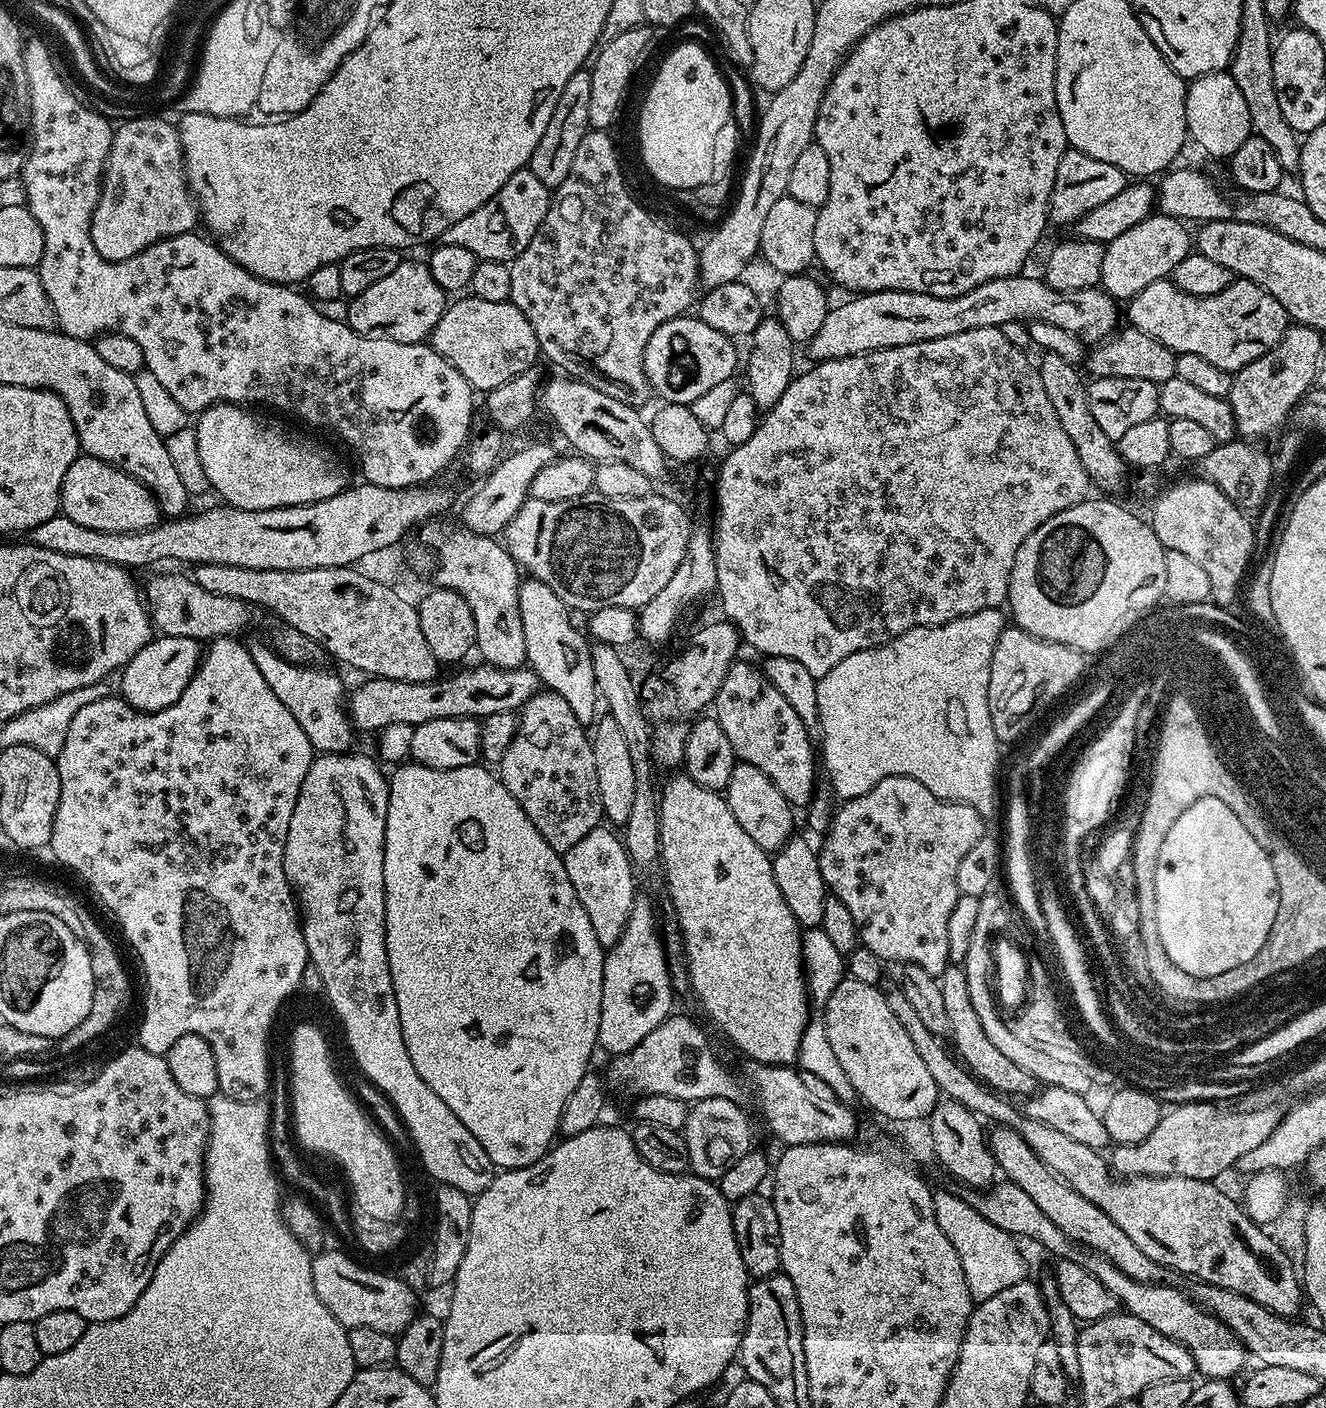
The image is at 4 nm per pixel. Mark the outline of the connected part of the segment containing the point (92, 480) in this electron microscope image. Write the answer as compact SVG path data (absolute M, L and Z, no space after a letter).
M83 454L77 456L66 470L66 478L62 478L60 506L63 515L74 518L74 522L103 532L141 532L162 520L160 505L147 486L113 464Z

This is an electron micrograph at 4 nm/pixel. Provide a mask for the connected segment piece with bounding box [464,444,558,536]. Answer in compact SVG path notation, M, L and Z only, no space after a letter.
M532 444L529 448L520 448L517 452L509 451L496 465L494 471L489 472L484 484L464 504L464 520L467 531L477 532L483 536L496 536L503 533L508 523L518 514L525 500L529 499L530 489L538 470L542 466L551 464L557 459L555 452L548 444Z

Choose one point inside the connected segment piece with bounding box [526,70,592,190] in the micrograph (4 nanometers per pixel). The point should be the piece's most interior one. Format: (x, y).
(551, 161)

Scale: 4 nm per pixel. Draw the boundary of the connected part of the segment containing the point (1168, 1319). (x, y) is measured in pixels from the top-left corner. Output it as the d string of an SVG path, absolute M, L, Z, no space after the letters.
M1007 1178L993 1183L987 1190L972 1190L967 1194L967 1207L977 1212L981 1221L989 1225L992 1223L1000 1232L1009 1232L1012 1236L1025 1236L1026 1239L1041 1244L1046 1251L1053 1252L1053 1257L1078 1262L1087 1272L1094 1274L1094 1278L1098 1278L1098 1282L1106 1286L1106 1290L1122 1305L1127 1315L1137 1316L1142 1322L1146 1322L1146 1326L1154 1326L1158 1334L1166 1334L1166 1338L1174 1338L1174 1342L1186 1346L1186 1350L1190 1350L1196 1362L1196 1372L1202 1374L1201 1377L1231 1381L1232 1376L1245 1371L1244 1343L1223 1322L1200 1307L1187 1291L1179 1292L1178 1289L1171 1288L1171 1283L1168 1282L1143 1284L1122 1274L1122 1270L1118 1270L1114 1262L1066 1238L1066 1234L1062 1234L1062 1230L1058 1230L1058 1226L1054 1226L1054 1222L1050 1222L1050 1218L1046 1218L1042 1210L1038 1210L1038 1205L1032 1201L1030 1194L1026 1194L1022 1186L1012 1183Z

